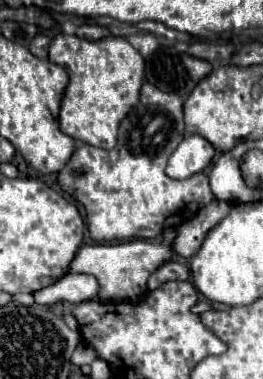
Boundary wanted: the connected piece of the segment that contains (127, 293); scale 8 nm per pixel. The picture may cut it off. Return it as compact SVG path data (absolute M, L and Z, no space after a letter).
M175 229L165 231L165 239L157 245L147 245L143 239L115 245L83 245L79 247L69 273L93 275L99 283L99 299L103 301L139 301L147 293L147 279L163 263L173 257L173 241L177 237Z

